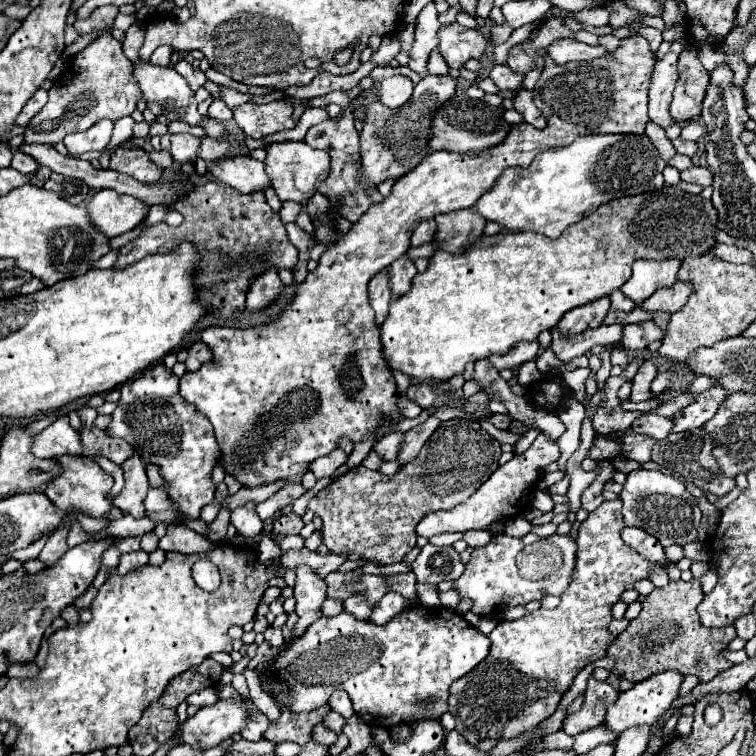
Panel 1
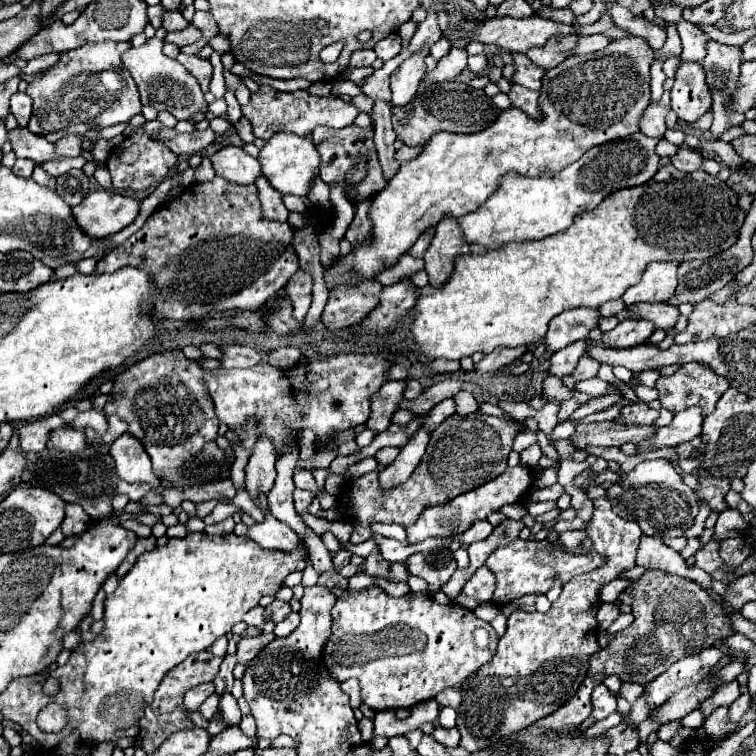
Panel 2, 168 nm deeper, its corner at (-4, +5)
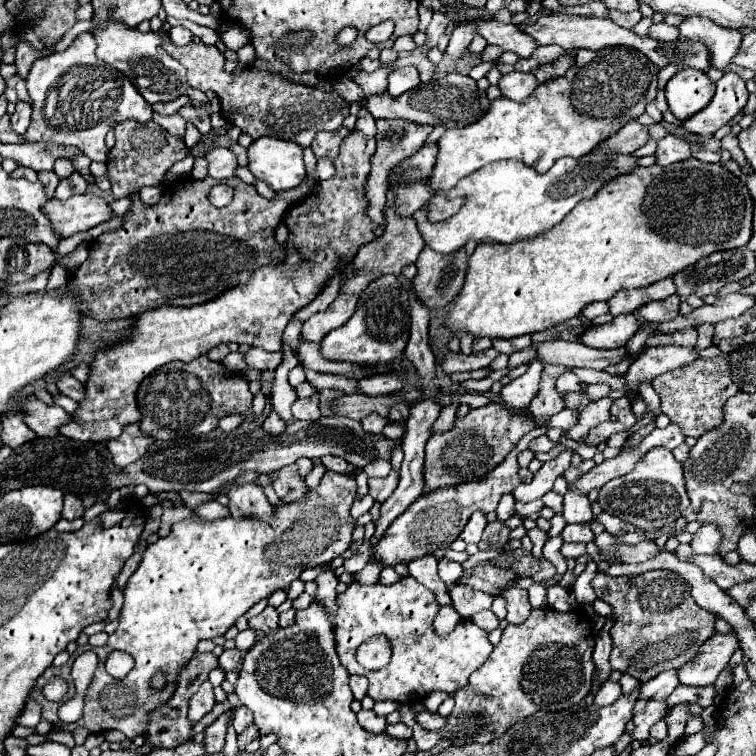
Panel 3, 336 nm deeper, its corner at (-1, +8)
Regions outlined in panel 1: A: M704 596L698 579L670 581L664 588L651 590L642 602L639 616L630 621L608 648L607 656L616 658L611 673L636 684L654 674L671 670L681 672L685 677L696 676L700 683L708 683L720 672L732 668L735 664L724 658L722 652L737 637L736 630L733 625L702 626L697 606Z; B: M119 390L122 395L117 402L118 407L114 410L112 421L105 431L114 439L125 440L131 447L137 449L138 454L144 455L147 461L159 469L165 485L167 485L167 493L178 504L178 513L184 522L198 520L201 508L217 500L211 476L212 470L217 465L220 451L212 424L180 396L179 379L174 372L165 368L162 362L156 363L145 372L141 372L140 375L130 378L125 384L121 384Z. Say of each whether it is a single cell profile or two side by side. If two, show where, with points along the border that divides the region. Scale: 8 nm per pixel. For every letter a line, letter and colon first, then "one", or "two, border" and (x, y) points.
A: one
B: one

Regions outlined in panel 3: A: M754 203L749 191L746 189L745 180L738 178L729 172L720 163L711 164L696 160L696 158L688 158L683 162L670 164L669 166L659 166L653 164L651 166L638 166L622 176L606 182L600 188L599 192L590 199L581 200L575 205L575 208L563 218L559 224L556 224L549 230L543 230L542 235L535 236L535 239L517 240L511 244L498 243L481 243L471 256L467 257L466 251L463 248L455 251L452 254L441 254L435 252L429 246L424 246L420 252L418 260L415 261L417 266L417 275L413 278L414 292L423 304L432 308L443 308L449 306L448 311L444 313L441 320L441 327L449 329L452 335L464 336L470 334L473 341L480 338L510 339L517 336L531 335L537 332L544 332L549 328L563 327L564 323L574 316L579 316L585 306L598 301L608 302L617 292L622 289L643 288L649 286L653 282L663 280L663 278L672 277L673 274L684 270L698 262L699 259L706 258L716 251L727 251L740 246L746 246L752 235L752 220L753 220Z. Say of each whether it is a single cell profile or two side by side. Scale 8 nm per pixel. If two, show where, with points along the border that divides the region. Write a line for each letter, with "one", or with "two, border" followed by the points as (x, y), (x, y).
A: two, border (468, 257), (466, 259), (466, 270), (462, 286), (449, 306)

